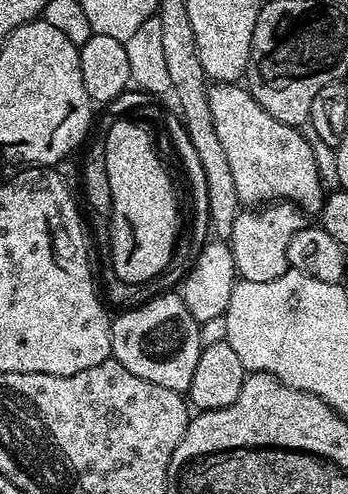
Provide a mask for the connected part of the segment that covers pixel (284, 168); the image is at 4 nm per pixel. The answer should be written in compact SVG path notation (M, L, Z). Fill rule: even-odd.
M214 83L207 90L206 100L220 149L228 157L232 181L236 181L239 204L265 205L275 201L294 204L303 213L321 212L324 184L306 136L297 127L276 121L238 83ZM323 190L323 191L322 191Z

